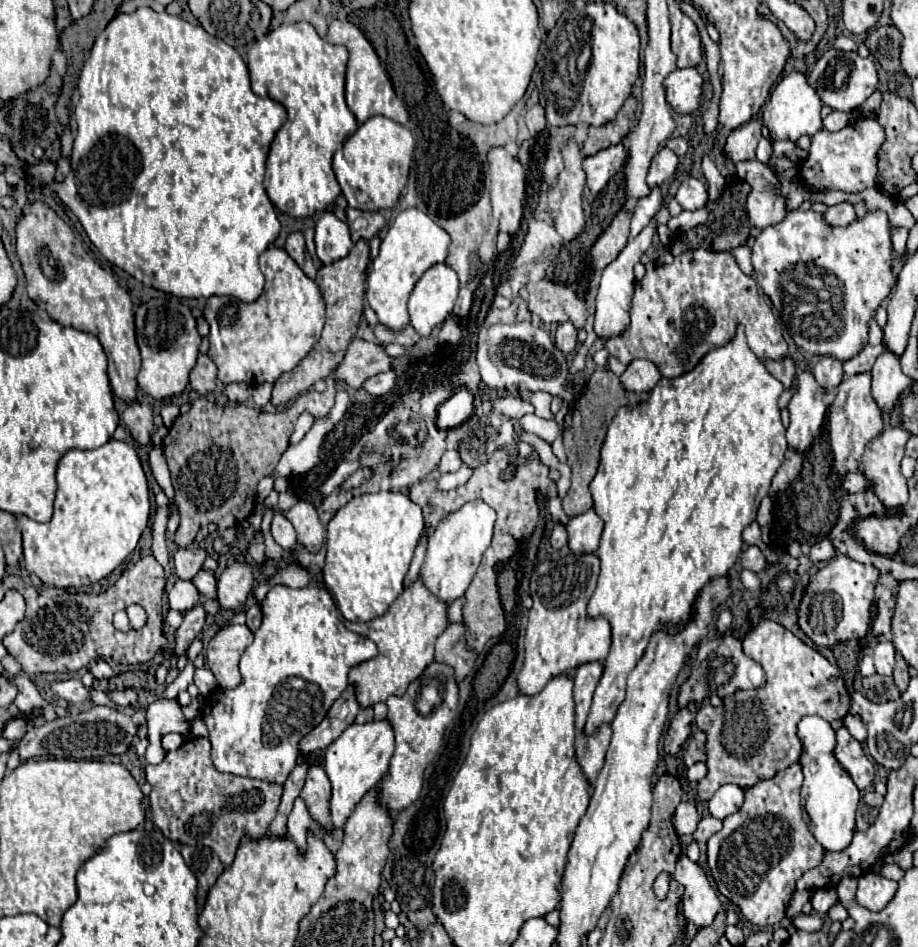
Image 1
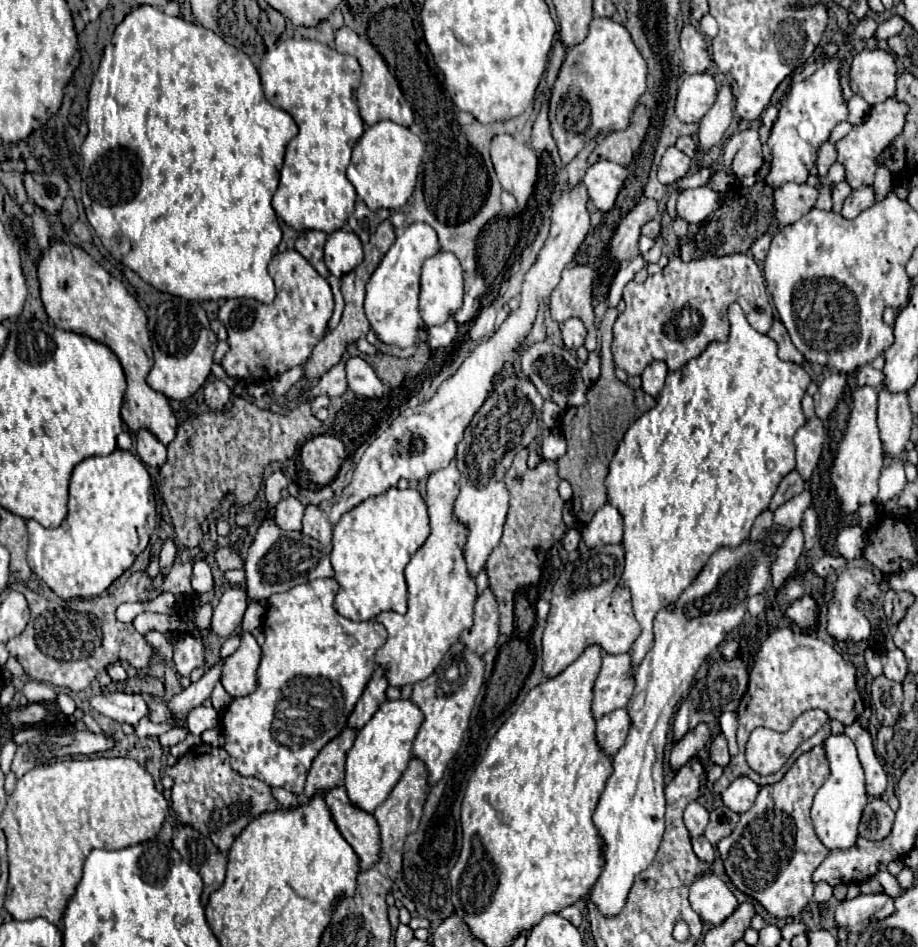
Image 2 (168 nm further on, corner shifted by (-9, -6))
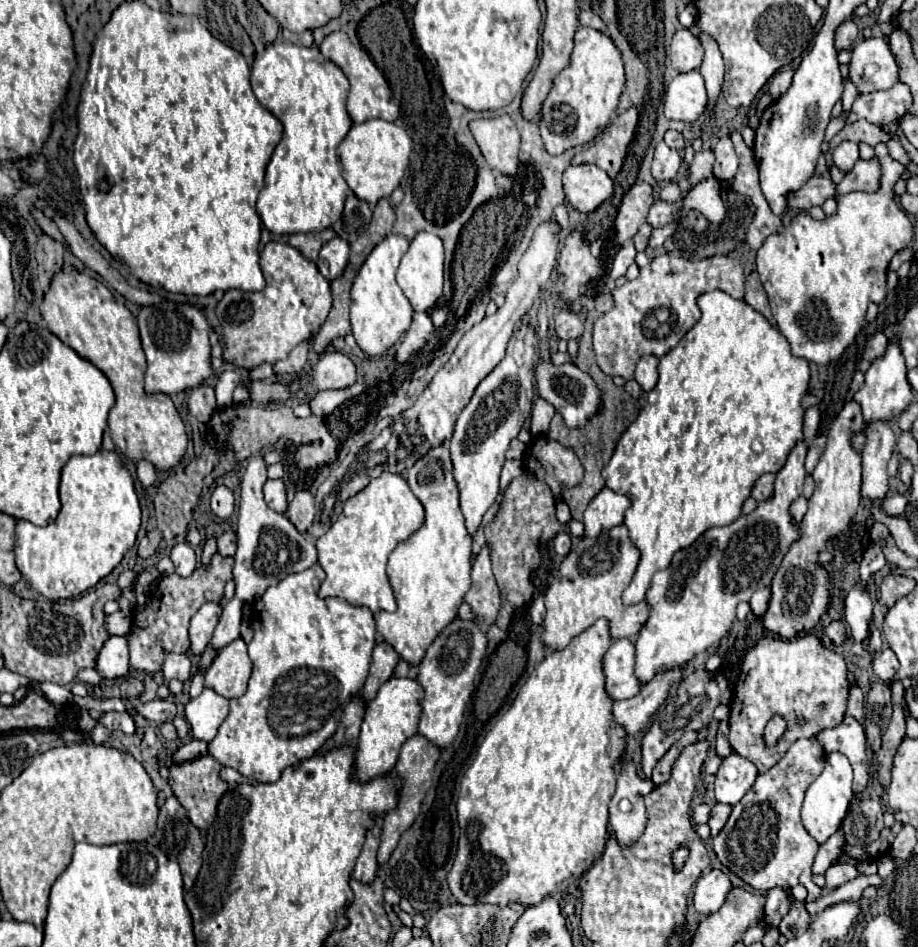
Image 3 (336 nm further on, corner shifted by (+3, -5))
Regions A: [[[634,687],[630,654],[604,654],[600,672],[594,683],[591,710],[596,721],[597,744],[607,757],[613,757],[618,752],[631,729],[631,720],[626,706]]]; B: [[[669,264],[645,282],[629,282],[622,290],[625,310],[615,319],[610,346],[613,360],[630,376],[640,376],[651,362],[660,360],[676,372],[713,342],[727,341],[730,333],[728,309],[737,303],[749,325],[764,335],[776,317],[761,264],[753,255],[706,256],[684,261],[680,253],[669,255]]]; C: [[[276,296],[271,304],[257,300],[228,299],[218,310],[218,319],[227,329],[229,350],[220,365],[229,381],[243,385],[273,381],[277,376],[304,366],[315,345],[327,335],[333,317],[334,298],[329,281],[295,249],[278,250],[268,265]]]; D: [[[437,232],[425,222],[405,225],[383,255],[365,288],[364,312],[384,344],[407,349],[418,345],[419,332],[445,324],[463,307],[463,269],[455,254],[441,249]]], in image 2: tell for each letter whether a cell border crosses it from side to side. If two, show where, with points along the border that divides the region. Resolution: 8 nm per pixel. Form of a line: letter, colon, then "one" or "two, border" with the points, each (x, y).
A: two, border (625, 708), (620, 707), (609, 711), (596, 721)
B: one
C: one
D: two, border (441, 251), (430, 256), (422, 264), (417, 308), (425, 329)

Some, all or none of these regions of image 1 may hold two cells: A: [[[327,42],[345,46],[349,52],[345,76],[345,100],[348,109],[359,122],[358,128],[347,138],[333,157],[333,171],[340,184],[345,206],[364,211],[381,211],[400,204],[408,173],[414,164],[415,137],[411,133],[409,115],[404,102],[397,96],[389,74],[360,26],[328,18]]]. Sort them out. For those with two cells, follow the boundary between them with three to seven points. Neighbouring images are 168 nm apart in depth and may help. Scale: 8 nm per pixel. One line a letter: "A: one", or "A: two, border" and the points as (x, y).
A: two, border (359, 124), (374, 114), (380, 114), (407, 126)

